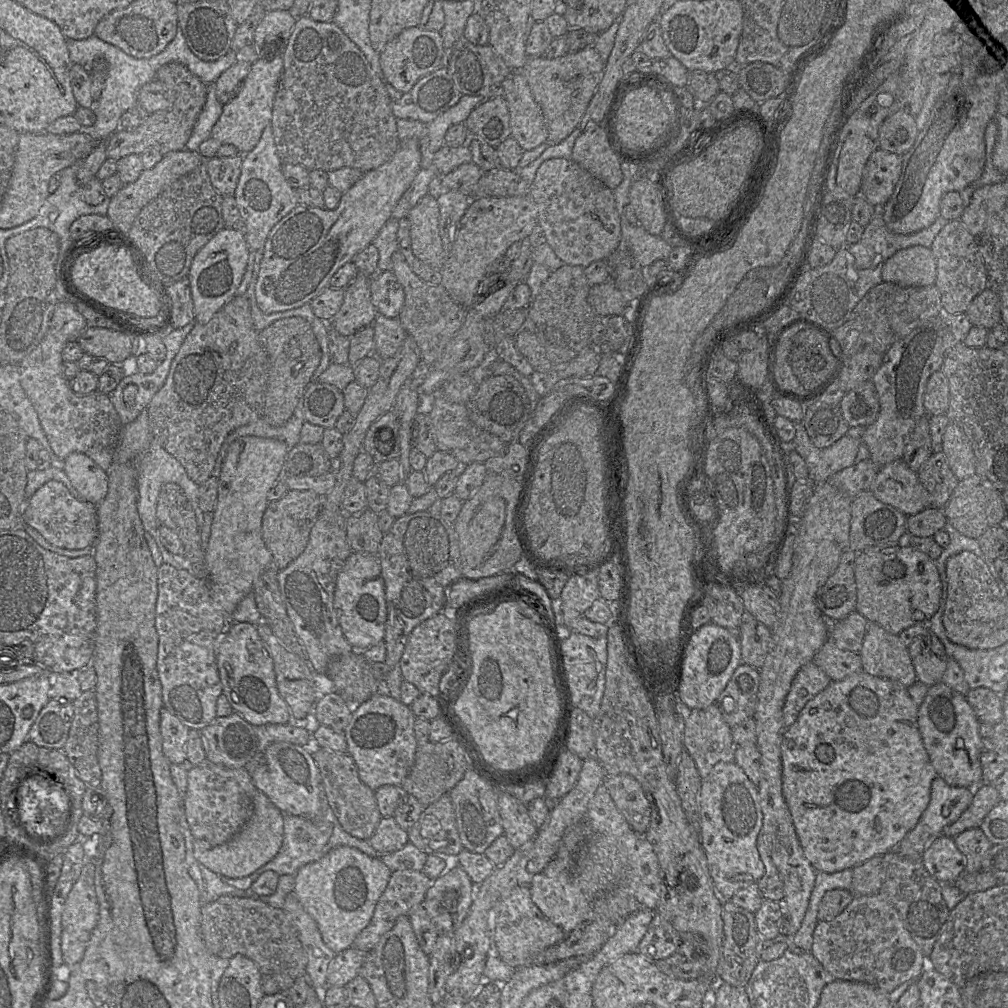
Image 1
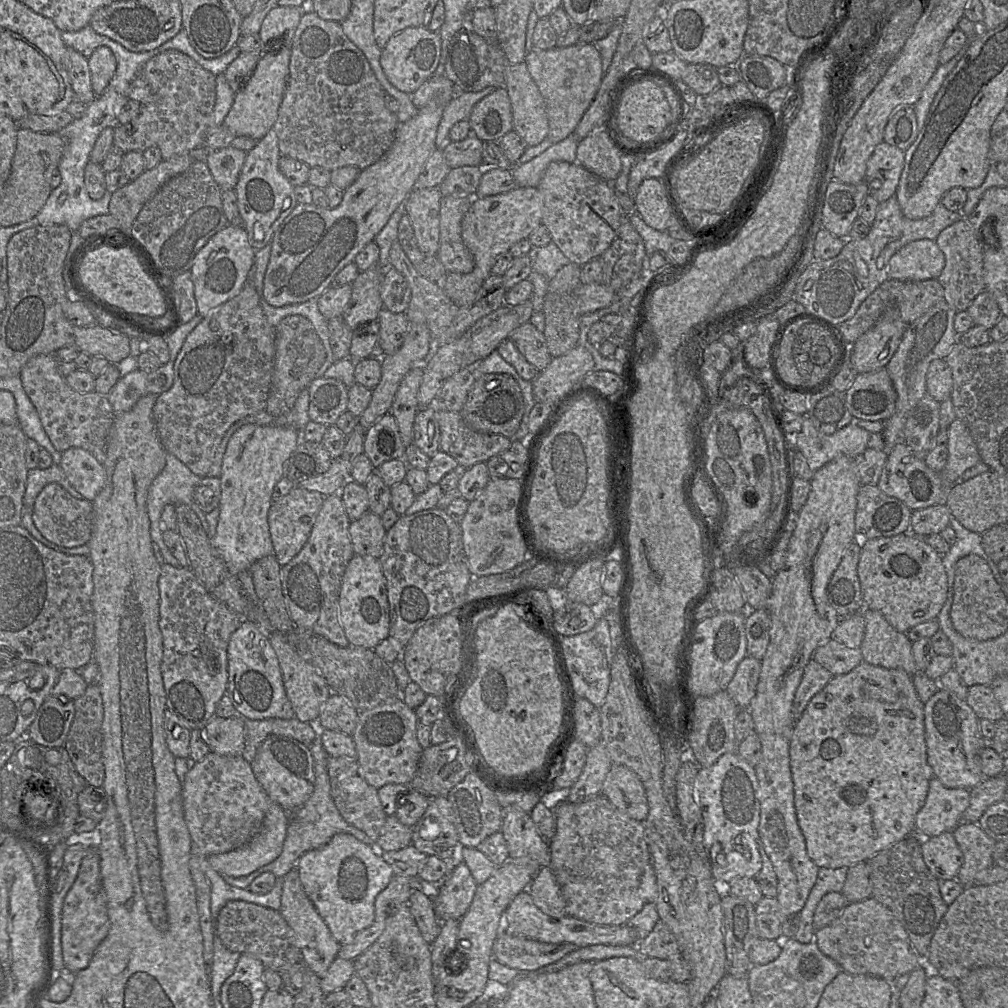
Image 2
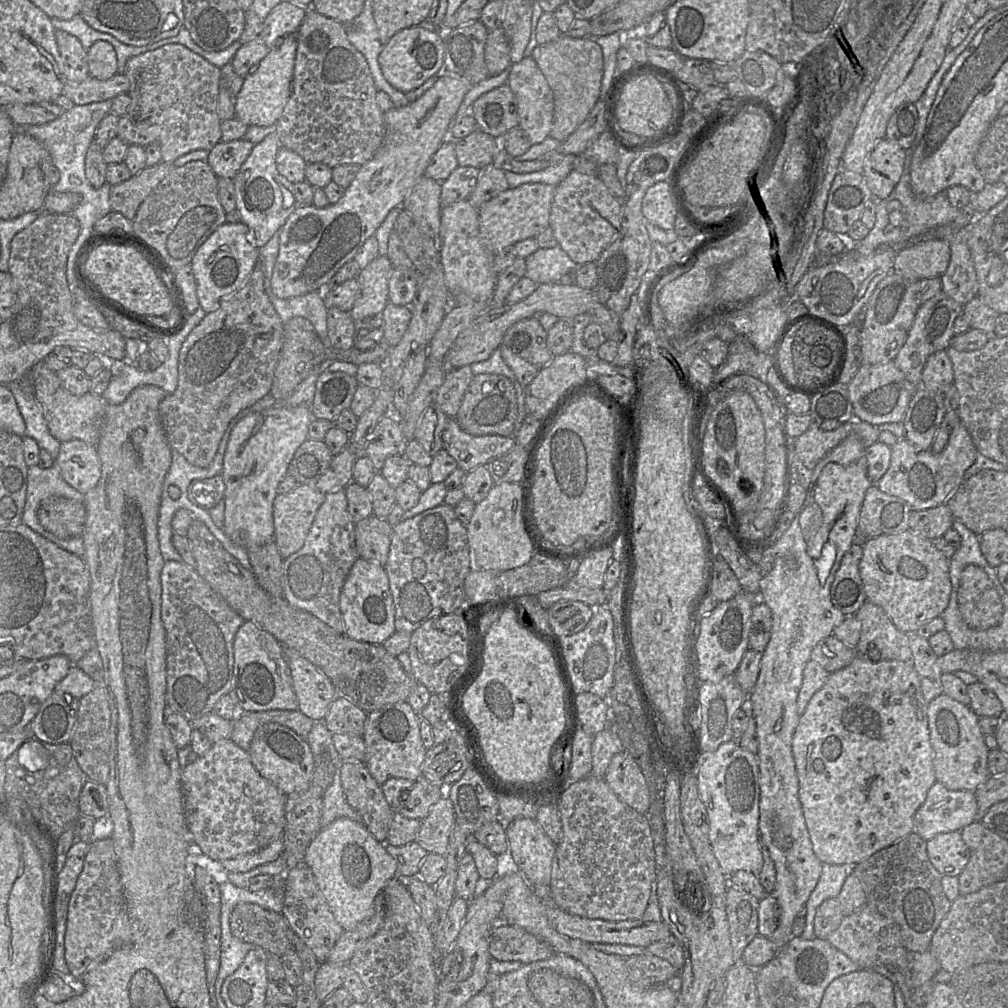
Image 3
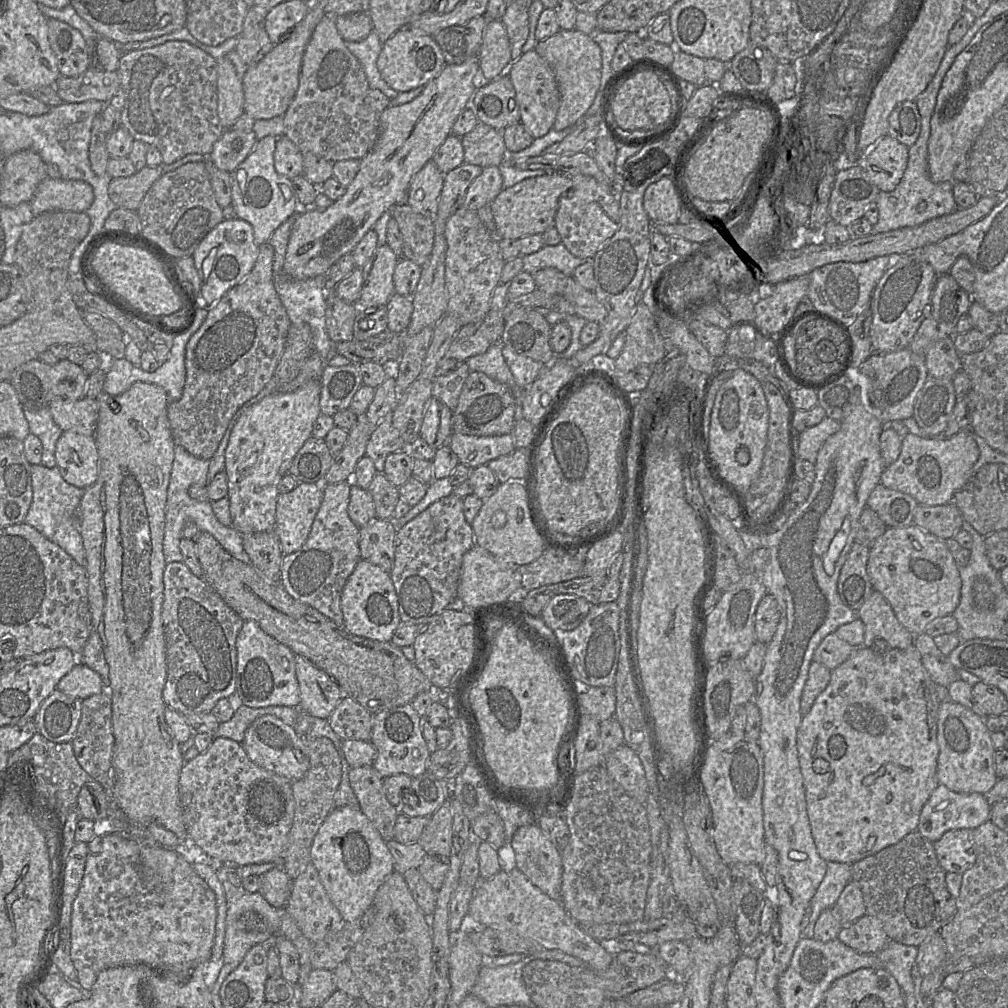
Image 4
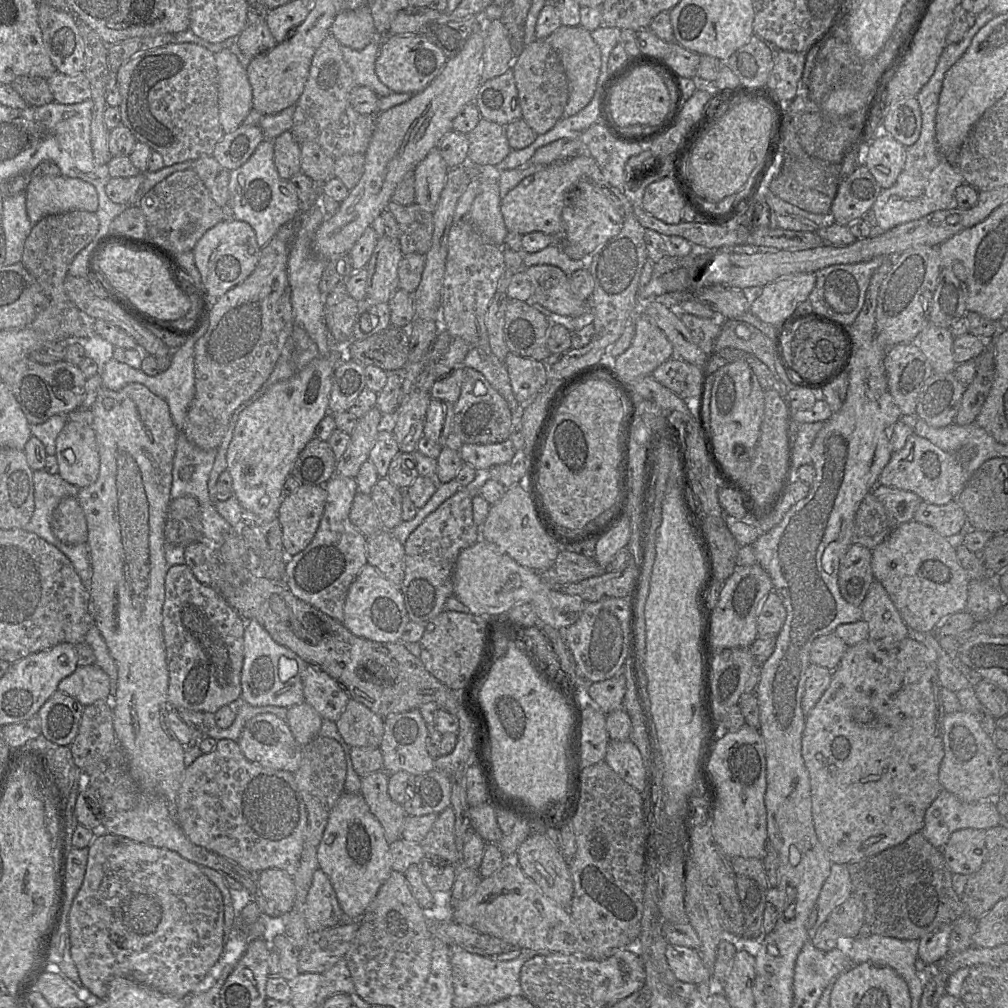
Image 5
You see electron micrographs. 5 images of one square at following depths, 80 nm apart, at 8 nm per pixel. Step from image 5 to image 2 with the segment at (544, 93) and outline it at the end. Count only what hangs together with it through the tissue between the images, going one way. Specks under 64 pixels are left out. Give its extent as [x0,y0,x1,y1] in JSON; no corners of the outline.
[504,62,548,146]

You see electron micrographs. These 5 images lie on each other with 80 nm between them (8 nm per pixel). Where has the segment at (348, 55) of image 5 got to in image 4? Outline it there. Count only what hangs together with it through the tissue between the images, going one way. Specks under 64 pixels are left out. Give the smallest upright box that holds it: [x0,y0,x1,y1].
[346,30,398,100]

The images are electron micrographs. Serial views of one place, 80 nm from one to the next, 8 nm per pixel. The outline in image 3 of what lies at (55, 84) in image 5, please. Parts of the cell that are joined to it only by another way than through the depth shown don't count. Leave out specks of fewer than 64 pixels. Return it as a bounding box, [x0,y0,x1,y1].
[62,74,130,105]

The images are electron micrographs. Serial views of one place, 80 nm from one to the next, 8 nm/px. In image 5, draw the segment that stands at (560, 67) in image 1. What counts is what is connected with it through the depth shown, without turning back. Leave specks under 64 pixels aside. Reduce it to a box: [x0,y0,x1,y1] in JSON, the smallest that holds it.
[537,25,601,118]

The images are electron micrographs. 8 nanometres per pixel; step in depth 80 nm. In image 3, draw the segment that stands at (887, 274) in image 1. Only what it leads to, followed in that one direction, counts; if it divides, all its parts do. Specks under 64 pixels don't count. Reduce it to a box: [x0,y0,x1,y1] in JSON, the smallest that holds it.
[893,239,950,279]

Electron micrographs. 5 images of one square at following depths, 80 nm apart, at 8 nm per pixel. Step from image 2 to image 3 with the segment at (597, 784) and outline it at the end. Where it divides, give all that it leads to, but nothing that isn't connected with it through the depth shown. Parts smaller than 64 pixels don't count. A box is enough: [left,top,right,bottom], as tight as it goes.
[591,728,623,778]

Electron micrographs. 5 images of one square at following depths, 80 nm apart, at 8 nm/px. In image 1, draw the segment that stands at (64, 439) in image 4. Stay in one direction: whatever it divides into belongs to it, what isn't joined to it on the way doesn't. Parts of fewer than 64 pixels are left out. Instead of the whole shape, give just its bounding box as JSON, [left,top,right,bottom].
[63,453,108,505]

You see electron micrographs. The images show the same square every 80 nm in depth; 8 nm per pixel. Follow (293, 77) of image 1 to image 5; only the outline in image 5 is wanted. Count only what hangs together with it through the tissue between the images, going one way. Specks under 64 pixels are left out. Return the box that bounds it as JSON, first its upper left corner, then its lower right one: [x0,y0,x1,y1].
[290,34,375,158]

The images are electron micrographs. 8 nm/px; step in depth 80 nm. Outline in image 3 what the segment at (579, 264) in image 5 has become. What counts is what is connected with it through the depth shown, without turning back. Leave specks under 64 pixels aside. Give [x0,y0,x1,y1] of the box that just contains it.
[525,246,578,284]

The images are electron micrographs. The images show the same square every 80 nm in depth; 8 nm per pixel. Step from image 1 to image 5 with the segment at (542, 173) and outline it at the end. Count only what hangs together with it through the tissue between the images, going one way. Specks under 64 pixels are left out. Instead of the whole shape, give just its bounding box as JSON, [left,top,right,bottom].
[562,181,623,255]

